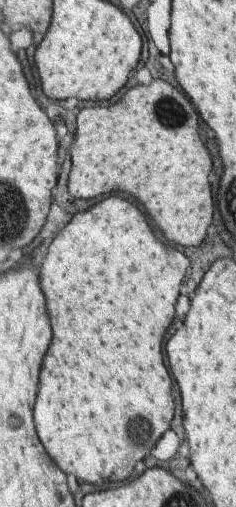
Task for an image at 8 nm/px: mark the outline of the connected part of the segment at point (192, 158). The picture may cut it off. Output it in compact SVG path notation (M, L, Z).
M154 76L150 84L139 84L127 90L126 94L120 100L117 100L115 104L87 106L87 108L80 110L76 118L77 133L76 139L70 148L72 165L68 176L68 191L71 196L93 200L93 198L99 198L99 196L105 196L105 194L115 194L117 190L123 190L119 194L129 194L135 200L139 200L139 204L147 210L147 214L150 214L151 220L155 222L155 226L161 230L167 240L171 240L175 244L181 244L181 246L199 246L205 240L207 230L213 222L213 214L215 214L213 192L211 192L211 184L209 184L209 172L213 170L213 160L211 160L211 154L207 152L205 144L199 140L199 116L193 110L191 102L185 98L185 94L181 94L177 88L174 88L165 80Z

